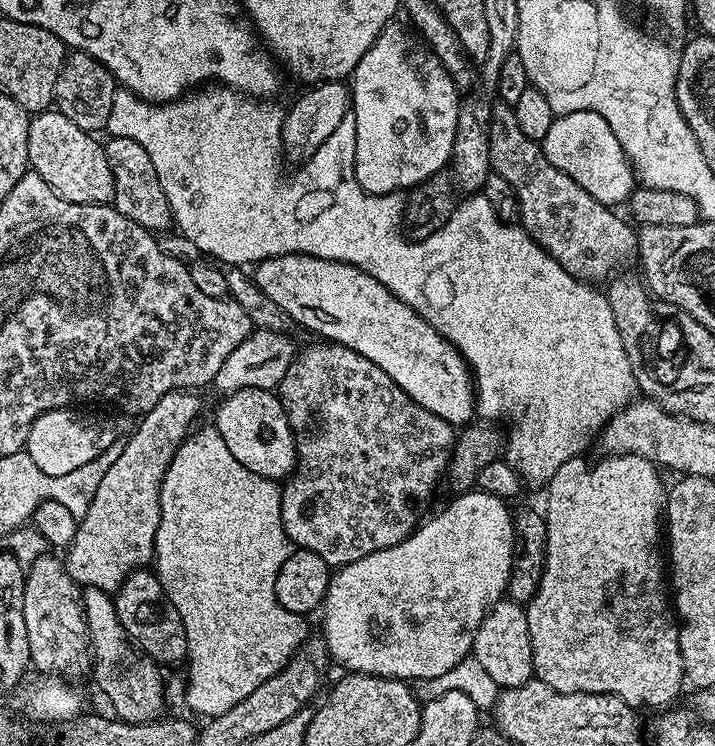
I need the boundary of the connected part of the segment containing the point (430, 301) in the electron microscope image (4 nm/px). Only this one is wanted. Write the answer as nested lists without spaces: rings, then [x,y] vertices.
[[[200,86],[179,98],[169,99],[167,104],[149,103],[135,96],[133,92],[129,92],[127,88],[117,87],[106,132],[109,137],[134,138],[134,142],[138,142],[138,146],[142,146],[142,150],[150,154],[150,162],[154,162],[158,182],[162,182],[162,190],[166,194],[166,202],[170,202],[175,227],[181,236],[190,238],[190,242],[194,242],[197,253],[204,255],[205,252],[208,255],[205,257],[224,266],[248,266],[248,263],[251,265],[253,262],[263,262],[266,258],[275,256],[306,254],[314,258],[326,258],[343,264],[352,264],[374,278],[378,278],[382,286],[386,286],[399,300],[406,302],[406,306],[414,309],[427,324],[434,326],[438,334],[446,337],[463,354],[465,362],[472,369],[476,389],[476,416],[484,422],[508,420],[509,428],[506,428],[503,459],[507,460],[510,466],[514,466],[514,470],[525,485],[533,484],[534,487],[543,489],[550,482],[550,478],[558,474],[558,466],[562,466],[562,462],[570,462],[581,455],[585,451],[584,446],[591,440],[593,443],[608,422],[616,417],[627,404],[632,403],[634,393],[637,391],[630,358],[622,346],[618,326],[614,326],[614,314],[610,310],[607,295],[601,289],[600,292],[596,289],[599,287],[576,280],[569,272],[562,270],[562,266],[558,266],[558,262],[554,262],[554,258],[550,258],[547,250],[534,237],[528,235],[523,227],[500,220],[494,206],[490,206],[490,202],[486,202],[482,194],[472,194],[461,199],[457,203],[454,214],[446,222],[446,226],[442,226],[437,232],[421,241],[409,238],[407,235],[404,237],[400,233],[400,224],[402,228],[406,220],[406,200],[399,192],[387,192],[385,196],[367,194],[352,196],[350,202],[356,207],[352,216],[327,216],[327,212],[334,211],[338,206],[337,198],[326,198],[307,210],[300,208],[293,193],[288,193],[288,188],[280,177],[280,152],[282,156],[280,131],[284,125],[284,114],[283,107],[275,108],[272,102],[261,102],[255,96],[245,96],[237,89],[223,86]]]

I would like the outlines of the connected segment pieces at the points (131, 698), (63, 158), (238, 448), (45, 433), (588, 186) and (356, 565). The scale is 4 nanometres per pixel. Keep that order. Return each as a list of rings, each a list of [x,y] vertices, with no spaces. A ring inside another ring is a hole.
[[[85,587],[82,592],[82,603],[88,627],[90,651],[94,657],[96,684],[108,695],[113,708],[111,711],[129,724],[161,719],[165,715],[164,680],[160,677],[161,665],[134,647],[123,626],[118,622],[116,606],[110,599],[109,593],[103,592],[100,588]]]
[[[49,110],[47,112],[35,113],[28,121],[28,162],[31,171],[38,173],[41,178],[49,184],[52,189],[62,198],[66,198],[70,202],[78,202],[79,204],[112,204],[112,195],[114,194],[114,178],[110,174],[110,162],[108,156],[104,153],[104,144],[96,141],[97,137],[91,132],[84,132],[79,129],[74,122],[70,122],[64,114],[57,110]]]
[[[240,388],[236,392],[227,393],[221,400],[224,401],[216,408],[214,426],[222,442],[226,442],[230,454],[234,454],[234,458],[238,458],[238,462],[242,462],[246,470],[254,470],[254,474],[262,474],[277,482],[291,476],[296,468],[296,439],[279,395],[267,388]]]
[[[59,408],[42,414],[30,426],[26,449],[35,465],[46,475],[71,473],[78,466],[102,455],[111,444],[121,439],[120,424],[108,416],[83,416],[83,411]],[[120,436],[120,437],[119,437]]]
[[[578,110],[574,114],[555,117],[550,130],[546,130],[542,147],[551,164],[558,166],[562,174],[574,178],[574,182],[578,182],[586,194],[598,198],[598,202],[609,206],[623,205],[632,195],[632,164],[626,158],[618,138],[614,138],[614,130],[606,126],[606,118],[602,118],[602,114]]]
[[[469,490],[459,493],[457,498],[452,498],[448,505],[437,514],[433,520],[428,520],[419,525],[398,546],[390,546],[386,550],[378,550],[374,554],[366,554],[366,558],[358,558],[358,562],[343,564],[329,575],[328,589],[324,595],[322,613],[324,612],[324,631],[322,637],[327,648],[327,655],[337,660],[348,672],[361,672],[371,676],[385,676],[391,680],[405,682],[419,682],[438,678],[446,674],[446,670],[454,670],[458,662],[462,662],[472,651],[472,639],[486,614],[495,604],[505,599],[508,591],[508,579],[512,569],[512,554],[516,541],[516,532],[512,530],[513,513],[508,512],[509,505],[494,494],[486,494],[479,490]]]

